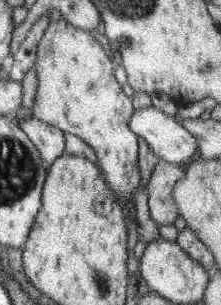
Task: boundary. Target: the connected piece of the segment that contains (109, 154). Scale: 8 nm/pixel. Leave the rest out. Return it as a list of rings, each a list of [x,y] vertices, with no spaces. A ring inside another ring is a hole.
[[[63,17],[51,19],[37,44],[33,67],[38,75],[38,87],[32,116],[89,144],[96,152],[106,184],[114,188],[129,209],[134,192],[141,186],[140,141],[129,127],[134,112],[132,100],[114,78],[114,64],[110,59],[91,31],[70,24]]]

